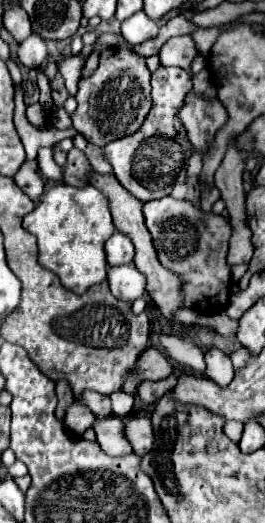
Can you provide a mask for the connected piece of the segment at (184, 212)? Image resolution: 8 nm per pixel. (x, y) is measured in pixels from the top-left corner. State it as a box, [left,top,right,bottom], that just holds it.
[143,197,231,315]

